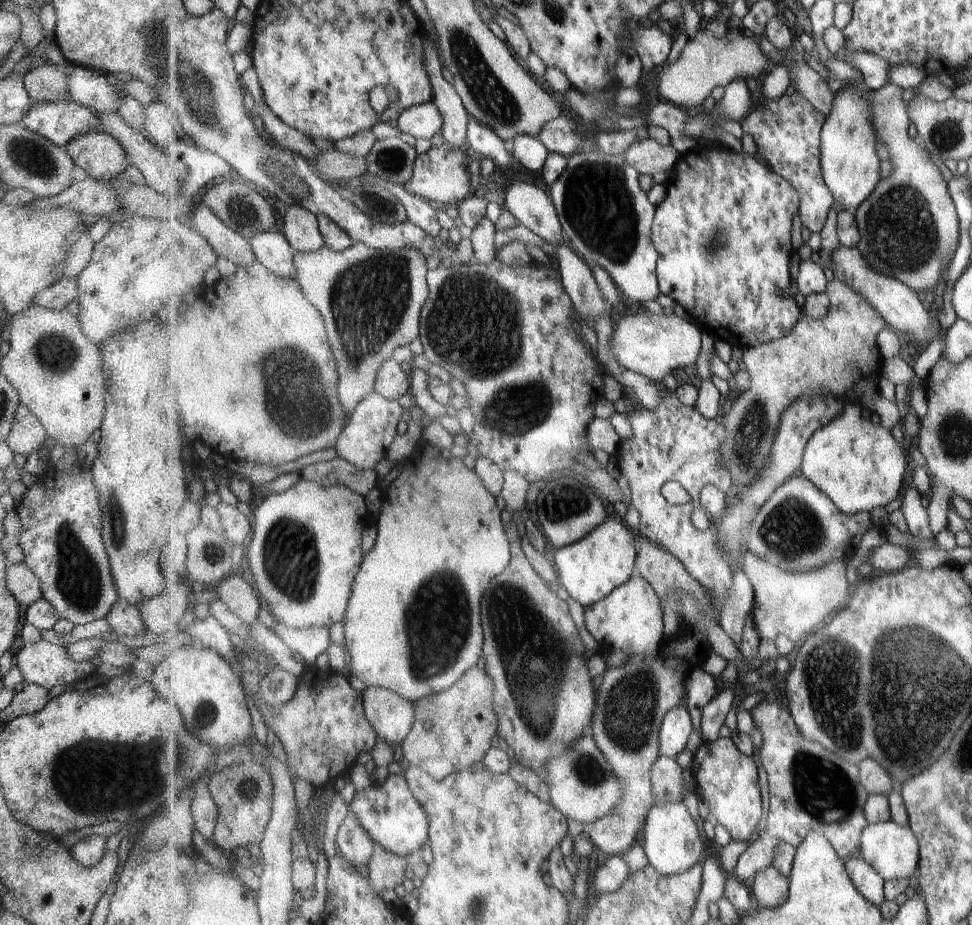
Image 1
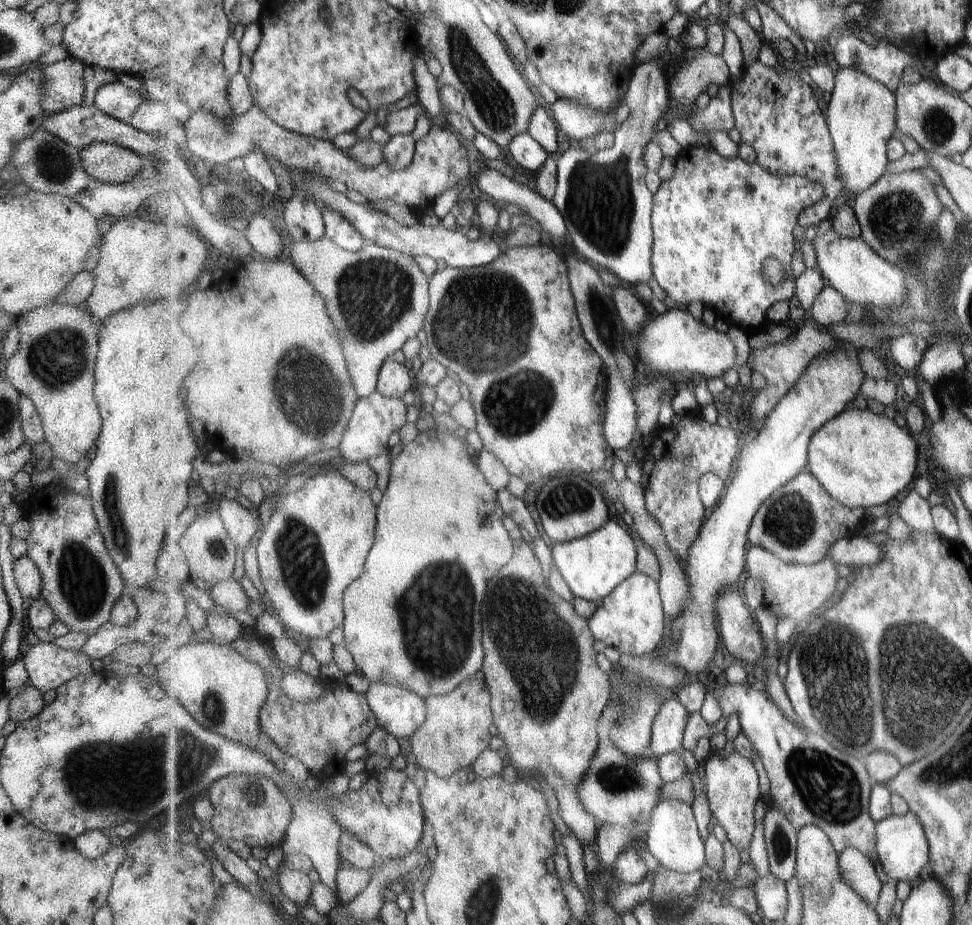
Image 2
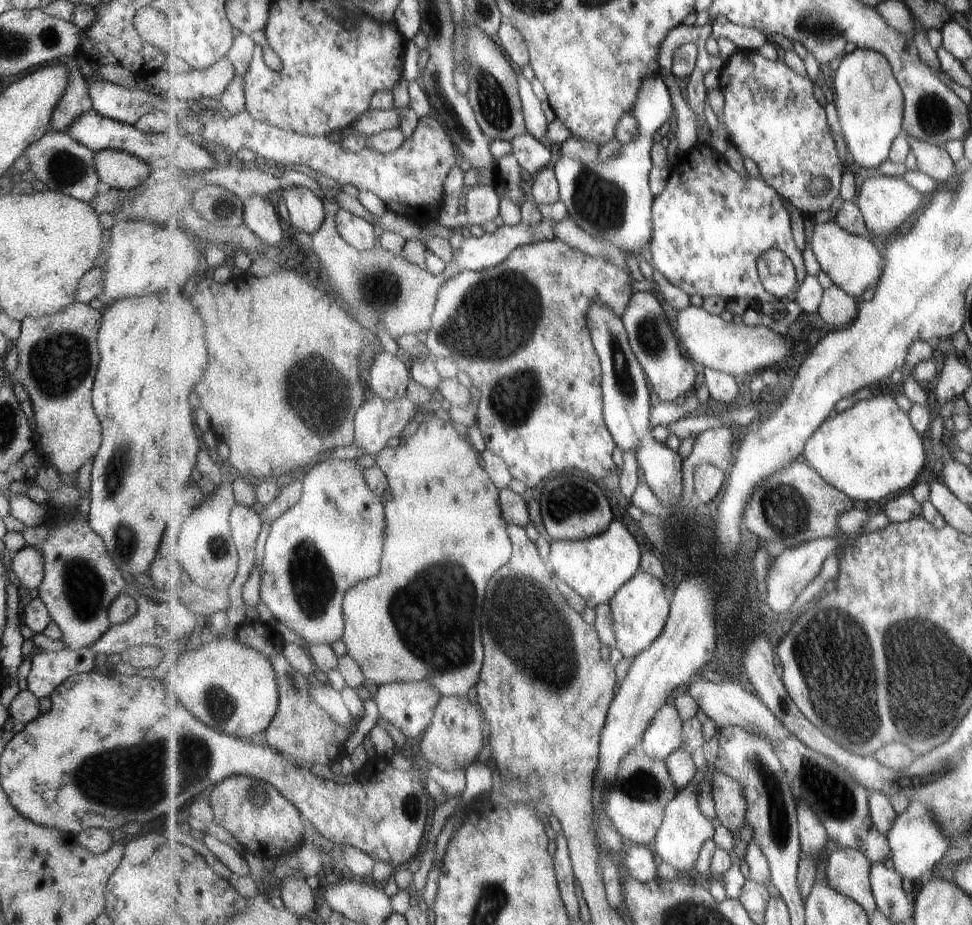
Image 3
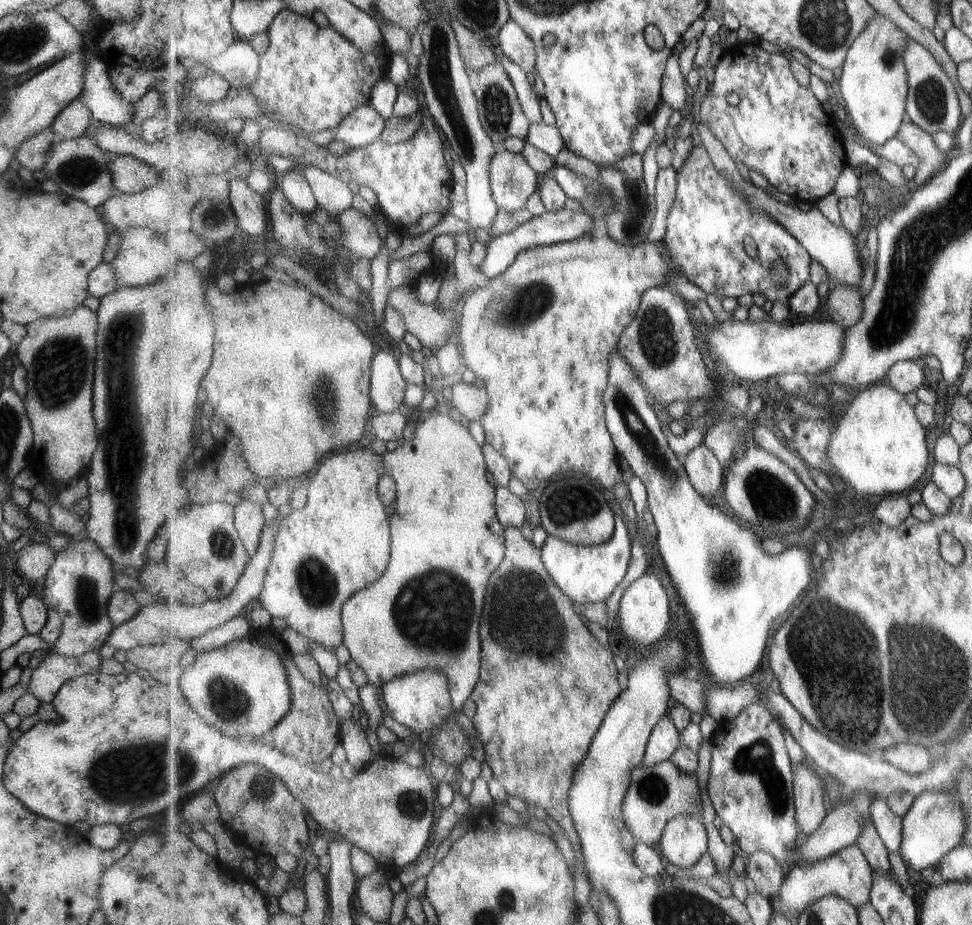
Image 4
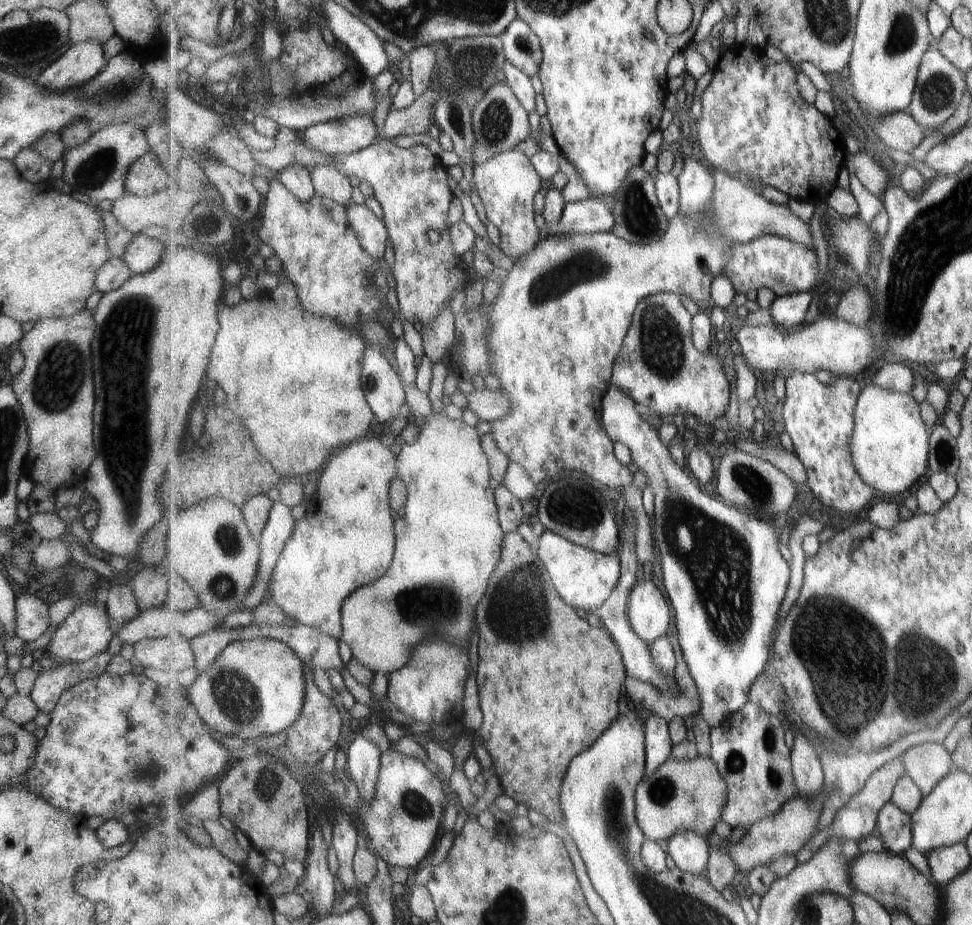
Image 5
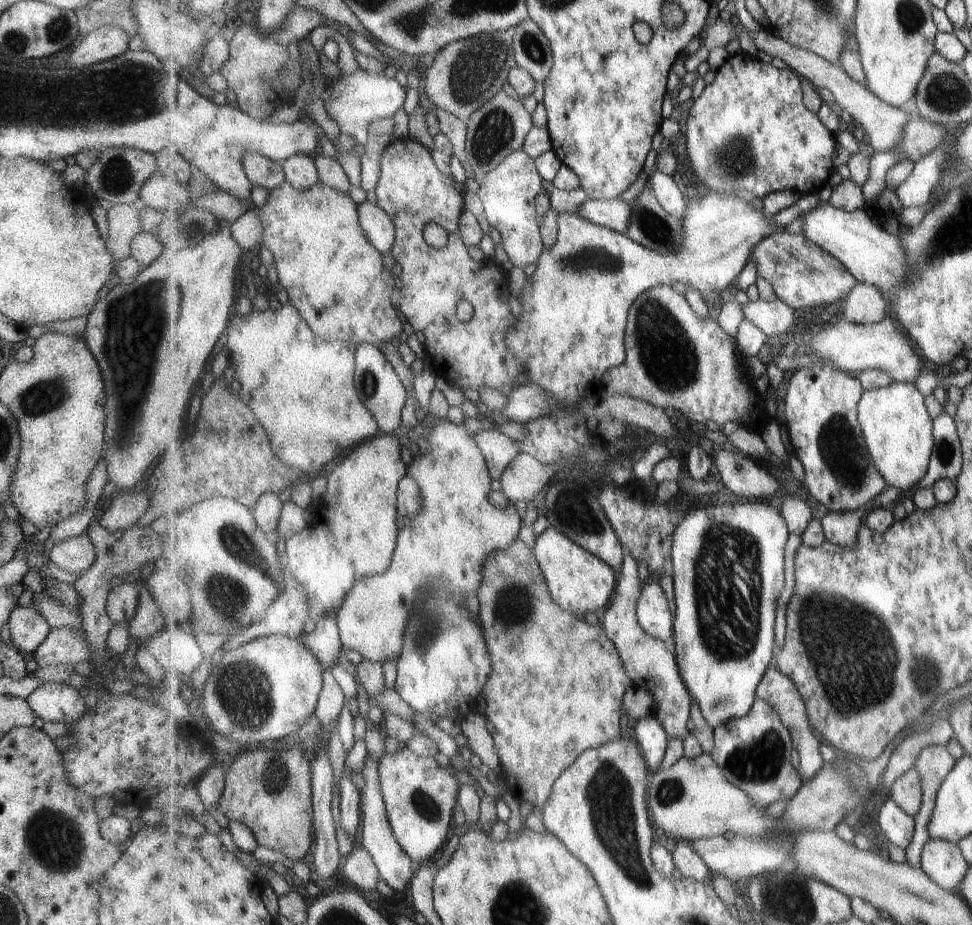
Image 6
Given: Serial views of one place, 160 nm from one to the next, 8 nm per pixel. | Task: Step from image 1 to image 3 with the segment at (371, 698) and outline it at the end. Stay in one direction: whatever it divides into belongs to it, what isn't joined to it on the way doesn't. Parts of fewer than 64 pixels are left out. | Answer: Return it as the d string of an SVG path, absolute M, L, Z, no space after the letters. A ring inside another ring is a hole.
M409 681L380 685L374 696L379 715L405 736L417 740L431 726L442 694L427 681Z

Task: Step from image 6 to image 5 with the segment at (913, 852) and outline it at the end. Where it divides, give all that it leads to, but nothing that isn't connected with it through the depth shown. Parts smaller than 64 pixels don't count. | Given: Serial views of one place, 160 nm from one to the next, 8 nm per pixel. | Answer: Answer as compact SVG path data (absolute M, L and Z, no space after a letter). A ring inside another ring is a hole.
M923 743L910 748L902 756L906 774L909 775L926 797L953 771L952 754L941 743Z

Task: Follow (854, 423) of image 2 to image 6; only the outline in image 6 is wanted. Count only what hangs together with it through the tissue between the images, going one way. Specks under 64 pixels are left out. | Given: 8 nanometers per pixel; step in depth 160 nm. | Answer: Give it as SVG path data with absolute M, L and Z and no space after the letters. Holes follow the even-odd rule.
M912 383L891 384L887 388L865 391L858 408L869 456L888 486L906 491L927 475L935 440L933 422L923 394Z

